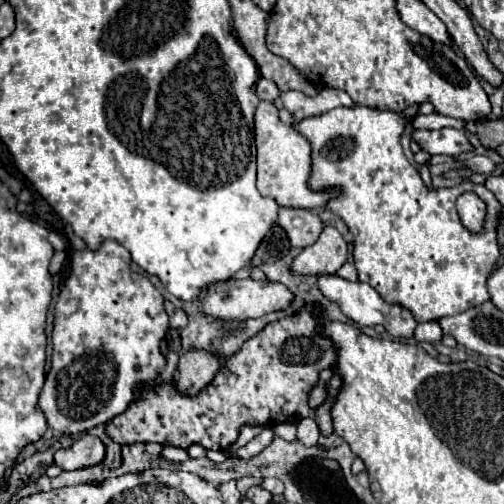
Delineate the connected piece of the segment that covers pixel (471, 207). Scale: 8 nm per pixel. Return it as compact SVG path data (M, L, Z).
M463 192L457 198L457 212L463 226L469 232L483 232L485 224L485 202L475 192Z

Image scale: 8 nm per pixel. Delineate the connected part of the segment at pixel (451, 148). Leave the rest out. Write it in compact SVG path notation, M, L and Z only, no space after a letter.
M413 130L411 140L419 144L421 150L447 156L459 156L463 152L473 152L475 146L467 140L463 130Z

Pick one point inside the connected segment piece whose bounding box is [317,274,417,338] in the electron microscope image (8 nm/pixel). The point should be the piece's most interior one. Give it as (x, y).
(357, 300)

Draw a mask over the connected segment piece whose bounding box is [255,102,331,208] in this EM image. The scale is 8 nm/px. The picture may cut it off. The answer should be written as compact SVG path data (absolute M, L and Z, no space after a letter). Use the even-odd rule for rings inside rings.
M259 102L255 112L255 144L257 144L257 190L263 196L275 198L279 206L287 208L321 208L331 194L315 194L307 186L311 172L311 146L293 128L279 120L273 102Z

